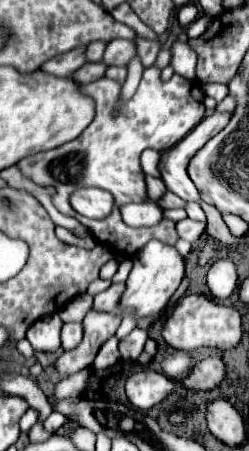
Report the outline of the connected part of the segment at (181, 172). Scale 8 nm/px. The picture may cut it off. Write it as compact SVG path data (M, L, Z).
M232 111L226 113L214 113L210 117L204 117L196 129L192 129L190 135L186 135L178 145L174 145L170 151L162 153L162 177L168 187L168 191L176 193L184 201L200 201L200 193L192 179L186 173L186 165L192 159L192 155L218 131L222 131L228 121L232 119Z

